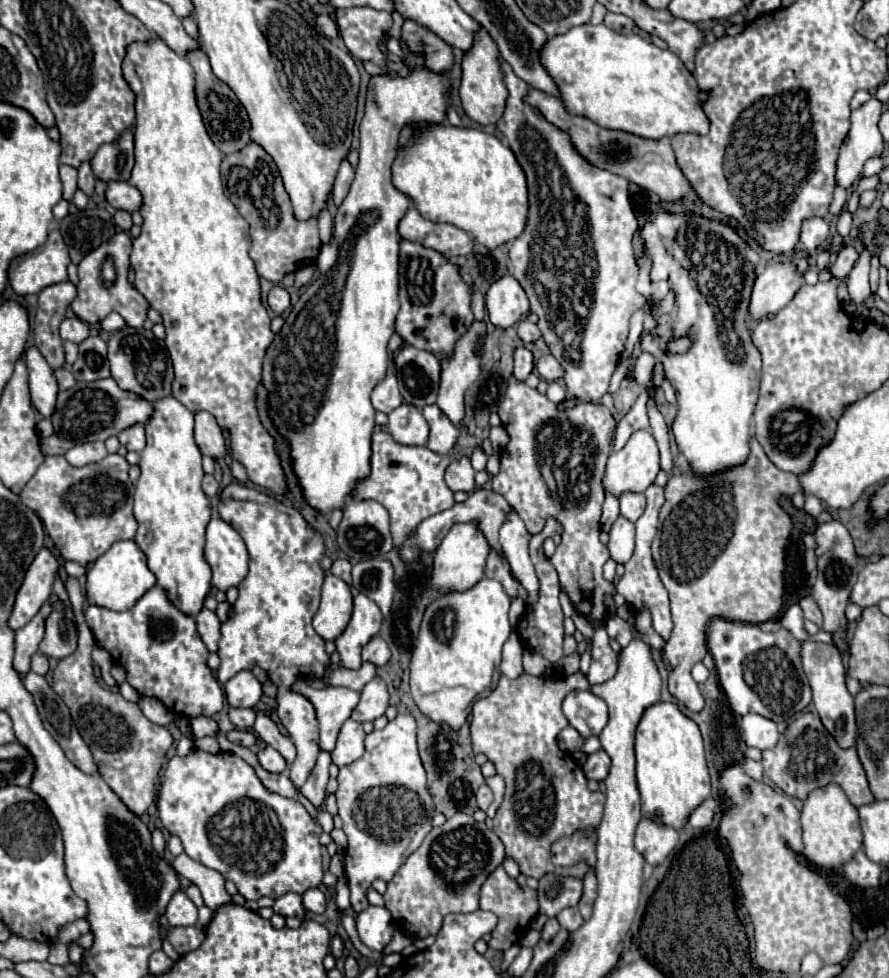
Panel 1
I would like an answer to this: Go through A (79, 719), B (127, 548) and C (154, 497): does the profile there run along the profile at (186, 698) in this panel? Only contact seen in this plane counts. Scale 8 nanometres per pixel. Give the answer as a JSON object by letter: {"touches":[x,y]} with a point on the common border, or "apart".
{"A":{"touches":[88,627]},"B":{"touches":[124,610]},"C":{"touches":[172,601]}}

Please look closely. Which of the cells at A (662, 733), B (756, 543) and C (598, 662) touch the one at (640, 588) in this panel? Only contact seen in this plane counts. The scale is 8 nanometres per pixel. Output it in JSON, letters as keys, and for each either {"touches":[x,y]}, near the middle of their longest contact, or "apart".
{"A":"apart","B":{"touches":[656,567]},"C":"apart"}

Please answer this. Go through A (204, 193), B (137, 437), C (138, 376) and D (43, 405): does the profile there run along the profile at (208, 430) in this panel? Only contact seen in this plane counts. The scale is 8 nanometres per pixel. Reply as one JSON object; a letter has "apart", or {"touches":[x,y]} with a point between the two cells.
{"A":{"touches":[212,416]},"B":"apart","C":"apart","D":"apart"}

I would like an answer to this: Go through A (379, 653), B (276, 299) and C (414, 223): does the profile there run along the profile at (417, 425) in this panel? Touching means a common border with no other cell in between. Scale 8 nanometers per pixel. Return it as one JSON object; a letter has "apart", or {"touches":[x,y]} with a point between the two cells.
{"A":"apart","B":"apart","C":"apart"}

